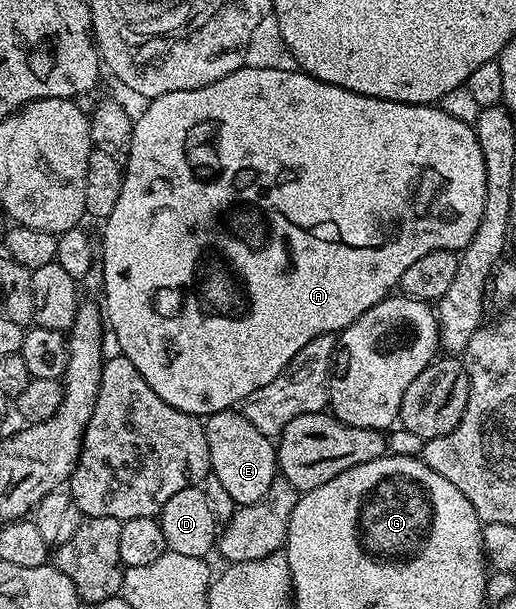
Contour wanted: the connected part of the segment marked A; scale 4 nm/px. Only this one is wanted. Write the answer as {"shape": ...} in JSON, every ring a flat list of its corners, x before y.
{"shape":[[243,67,227,74,227,78,219,78,219,82,211,82,202,88,175,90,171,94,152,97,142,116,134,119,131,142,123,160,123,186,119,190,119,202,115,202,115,210,111,210,111,214,103,222,105,233,101,236,101,242,99,238,99,261,103,264,103,278,105,279,103,312,107,317,108,331,113,332,118,338,119,345,122,347,121,355,129,359,131,366,135,366,139,374,143,374,147,386,151,386,151,390,155,390,155,394,159,394,159,398,163,398,165,404,175,406,175,410,183,410,198,418,208,418,217,412,228,412,236,409,241,401,247,398,247,394,259,390,259,386,267,386,267,382,271,382,271,378,279,375,292,362,295,354,299,354,299,350,307,346,307,342,311,342,317,336,340,333,342,328,354,324,367,309,390,295,400,285,403,270,419,262,423,254,431,254,435,250,451,250,460,253,475,238,475,230,479,230,479,218,483,218,485,195,487,195,487,170,483,170,483,150,479,150,474,125,459,122,459,118,451,118,451,114,447,114,439,106,404,104,355,94,351,90,343,90,343,86,331,86,327,82,317,80,308,72,297,68,271,70]]}

